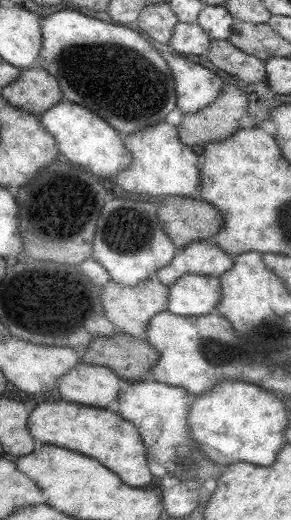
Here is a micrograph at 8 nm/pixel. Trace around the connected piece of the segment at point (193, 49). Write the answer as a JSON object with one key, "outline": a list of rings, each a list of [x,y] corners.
{"outline":[[[196,23],[174,25],[168,45],[185,55],[202,55],[208,51],[210,37]]]}

